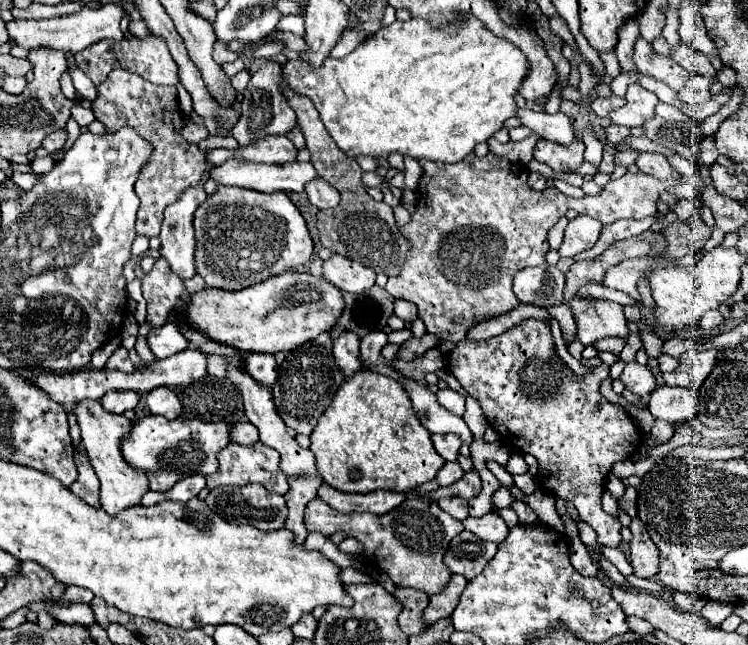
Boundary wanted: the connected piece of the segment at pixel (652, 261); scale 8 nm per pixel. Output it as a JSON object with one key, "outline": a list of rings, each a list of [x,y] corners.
{"outline":[[[630,258],[620,262],[618,266],[612,266],[606,272],[606,278],[602,284],[614,288],[614,290],[622,290],[626,294],[630,294],[634,300],[640,298],[640,294],[636,292],[636,284],[638,280],[644,278],[646,270],[654,270],[660,266],[674,266],[676,262],[672,258]]]}

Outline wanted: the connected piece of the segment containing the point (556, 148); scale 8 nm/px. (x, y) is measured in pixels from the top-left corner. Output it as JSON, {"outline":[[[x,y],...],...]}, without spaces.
{"outline":[[[538,140],[534,148],[534,158],[552,166],[556,172],[576,172],[584,162],[584,142],[574,140],[570,146],[560,146],[548,140]]]}

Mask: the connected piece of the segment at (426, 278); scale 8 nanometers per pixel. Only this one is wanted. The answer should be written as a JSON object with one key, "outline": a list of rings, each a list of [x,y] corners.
{"outline":[[[488,152],[484,158],[474,154],[466,156],[458,164],[438,164],[432,160],[420,160],[424,170],[418,184],[418,202],[416,212],[410,222],[402,226],[402,236],[406,236],[410,250],[406,262],[402,264],[400,276],[388,278],[386,290],[394,298],[404,298],[418,306],[418,316],[426,324],[428,334],[438,336],[438,342],[460,342],[466,338],[468,330],[480,322],[502,316],[518,306],[518,300],[512,292],[512,278],[518,270],[526,266],[538,266],[546,262],[548,230],[566,214],[568,208],[574,208],[578,214],[600,220],[602,224],[612,224],[620,218],[646,218],[656,214],[656,200],[662,190],[670,190],[684,182],[684,178],[658,180],[650,174],[626,174],[620,180],[608,182],[598,196],[570,198],[558,192],[556,188],[546,188],[536,192],[528,186],[528,168],[514,164],[508,158],[500,158]]]}

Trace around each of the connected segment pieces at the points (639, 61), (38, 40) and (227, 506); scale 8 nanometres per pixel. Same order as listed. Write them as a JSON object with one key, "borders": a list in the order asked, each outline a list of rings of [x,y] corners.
{"borders":[[[[638,38],[634,46],[634,62],[640,72],[654,76],[656,80],[664,82],[672,90],[682,90],[686,80],[690,78],[690,74],[682,70],[680,64],[674,64],[674,60],[668,56],[656,54],[652,44],[642,38]]],[[[106,2],[100,8],[82,8],[76,14],[50,18],[50,20],[12,20],[6,24],[10,40],[22,48],[54,48],[60,52],[80,52],[98,40],[122,40],[120,20],[124,16],[124,6]]],[[[262,484],[214,488],[208,494],[206,504],[210,506],[210,510],[218,512],[218,516],[222,516],[230,524],[250,524],[250,526],[256,526],[258,530],[264,530],[264,532],[282,529],[288,514],[284,496],[266,490]]]]}

